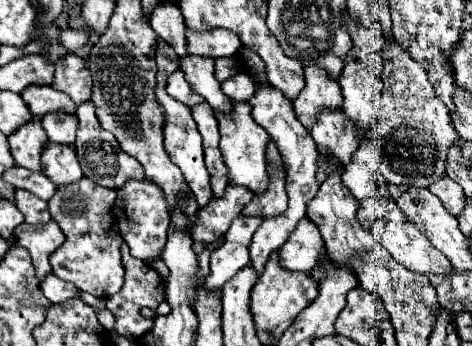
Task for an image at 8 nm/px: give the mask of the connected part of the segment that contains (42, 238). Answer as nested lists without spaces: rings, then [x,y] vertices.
[[[48,221],[46,225],[22,223],[16,227],[16,237],[16,245],[30,251],[34,269],[38,273],[44,273],[46,279],[46,275],[50,275],[52,271],[48,257],[64,243],[64,233],[56,225],[56,221]]]

